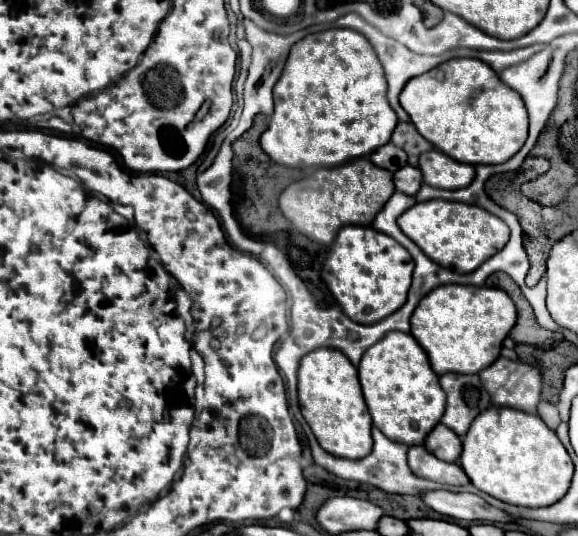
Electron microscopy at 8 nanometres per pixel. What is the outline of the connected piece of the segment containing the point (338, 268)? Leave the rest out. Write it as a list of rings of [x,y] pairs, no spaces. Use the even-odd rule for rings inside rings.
[[[347,225],[339,231],[321,269],[323,281],[339,301],[345,315],[351,321],[363,325],[381,321],[405,303],[411,285],[411,273],[413,259],[405,247],[401,247],[393,237],[375,231],[373,227],[359,225]]]

